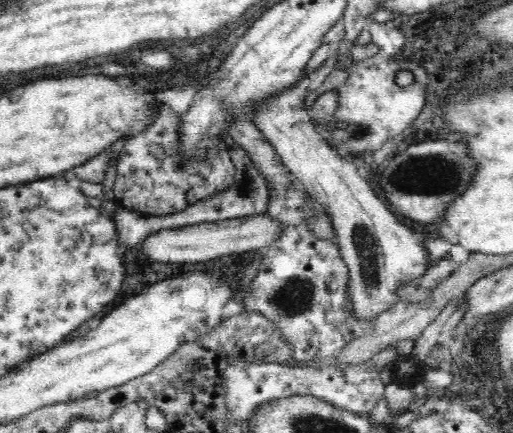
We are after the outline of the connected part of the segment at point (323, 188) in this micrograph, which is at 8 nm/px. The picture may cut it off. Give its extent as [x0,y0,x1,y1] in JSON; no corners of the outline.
[253,45,429,321]

